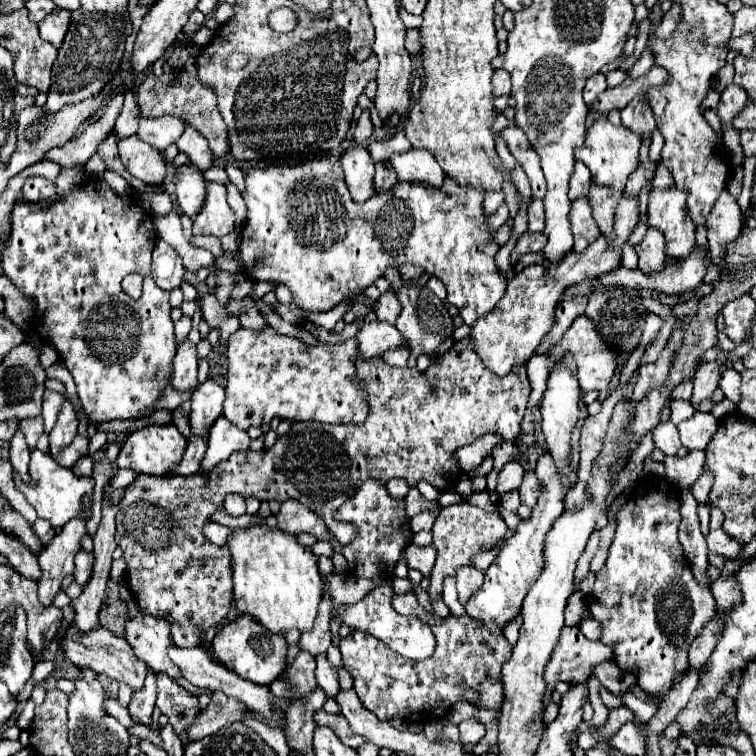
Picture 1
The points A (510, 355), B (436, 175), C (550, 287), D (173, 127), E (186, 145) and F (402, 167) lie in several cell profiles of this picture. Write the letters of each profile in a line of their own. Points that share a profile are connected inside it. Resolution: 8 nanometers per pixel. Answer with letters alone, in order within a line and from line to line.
A C
B F
D
E

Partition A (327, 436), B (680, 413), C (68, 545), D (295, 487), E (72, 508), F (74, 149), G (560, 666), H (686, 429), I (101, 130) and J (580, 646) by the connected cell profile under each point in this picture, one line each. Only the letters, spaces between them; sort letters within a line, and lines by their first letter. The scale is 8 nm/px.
A D
B
C
E
F I
G J
H

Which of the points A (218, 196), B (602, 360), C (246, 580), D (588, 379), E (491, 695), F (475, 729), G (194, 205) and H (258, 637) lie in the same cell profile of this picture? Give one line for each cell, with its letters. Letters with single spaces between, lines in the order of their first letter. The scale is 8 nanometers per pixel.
A
B D
C
E
F
G
H

